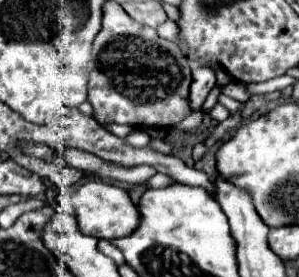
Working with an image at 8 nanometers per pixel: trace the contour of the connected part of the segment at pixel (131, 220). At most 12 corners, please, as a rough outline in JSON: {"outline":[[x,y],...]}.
{"outline":[[102,181],[72,193],[80,231],[126,237],[140,225],[128,191]]}

